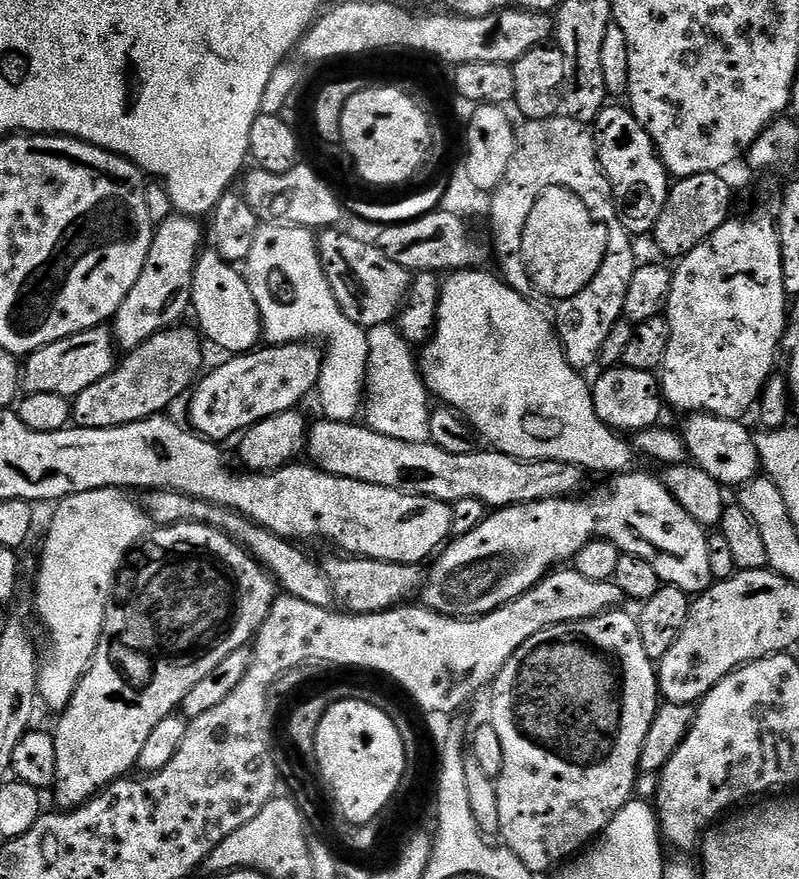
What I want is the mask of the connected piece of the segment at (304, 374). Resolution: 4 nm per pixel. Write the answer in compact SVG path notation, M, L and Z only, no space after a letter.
M289 342L260 346L251 352L229 355L227 359L225 364L218 365L212 373L209 371L195 385L188 401L187 423L192 431L199 432L201 436L207 436L213 442L225 442L224 440L230 439L232 435L235 437L237 434L253 428L258 422L262 422L274 414L299 409L300 403L311 392L313 395L317 391L320 375L324 369L324 354L321 345L316 342Z

